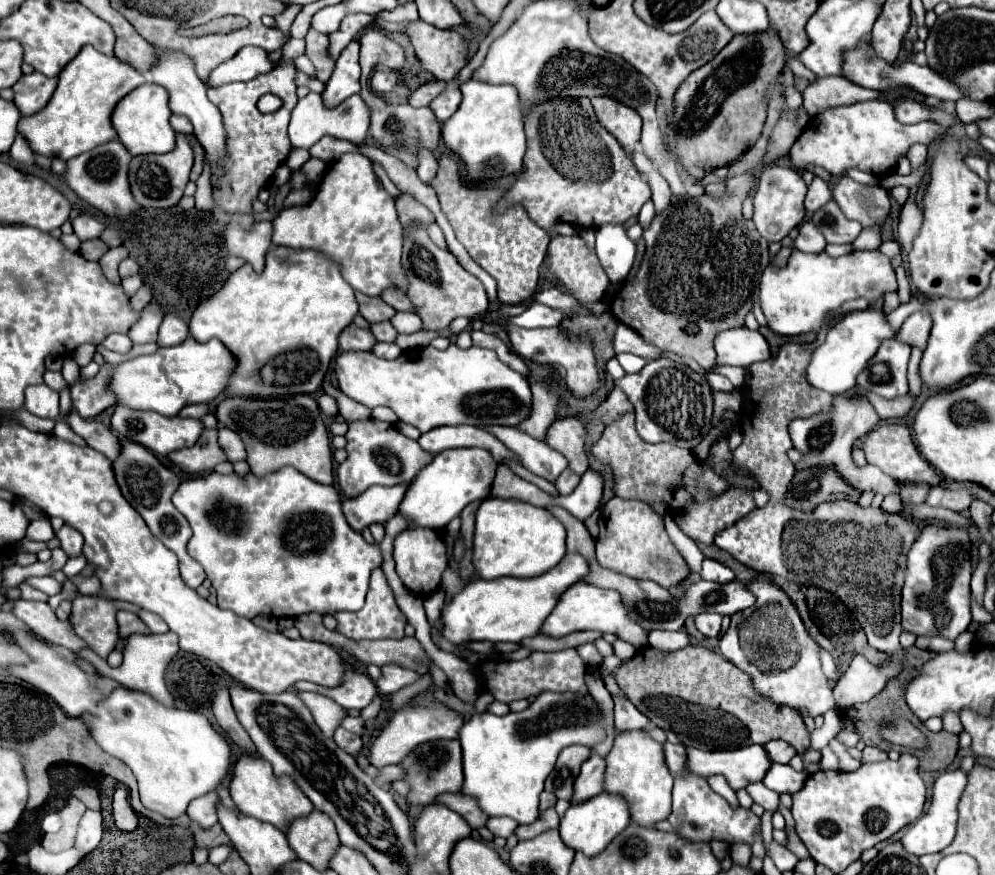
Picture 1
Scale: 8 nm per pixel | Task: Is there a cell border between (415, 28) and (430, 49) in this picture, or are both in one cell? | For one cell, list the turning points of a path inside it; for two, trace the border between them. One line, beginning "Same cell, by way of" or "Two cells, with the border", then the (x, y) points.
Same cell, by way of (424, 39)

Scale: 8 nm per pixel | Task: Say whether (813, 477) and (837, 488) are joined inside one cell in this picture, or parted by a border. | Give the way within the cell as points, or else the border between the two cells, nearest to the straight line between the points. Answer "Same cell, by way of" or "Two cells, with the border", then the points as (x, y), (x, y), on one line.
Same cell, by way of (825, 480)

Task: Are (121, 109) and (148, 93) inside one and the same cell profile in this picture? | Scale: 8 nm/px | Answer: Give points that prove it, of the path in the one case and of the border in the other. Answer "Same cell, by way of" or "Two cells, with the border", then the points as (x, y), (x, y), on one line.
Same cell, by way of (134, 106)

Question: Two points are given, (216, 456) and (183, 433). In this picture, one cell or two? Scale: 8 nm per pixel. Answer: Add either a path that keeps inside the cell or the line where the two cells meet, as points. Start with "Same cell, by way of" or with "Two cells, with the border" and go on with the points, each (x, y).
Two cells, with the border (166, 458), (171, 452), (194, 446), (199, 436), (203, 433), (204, 428)

